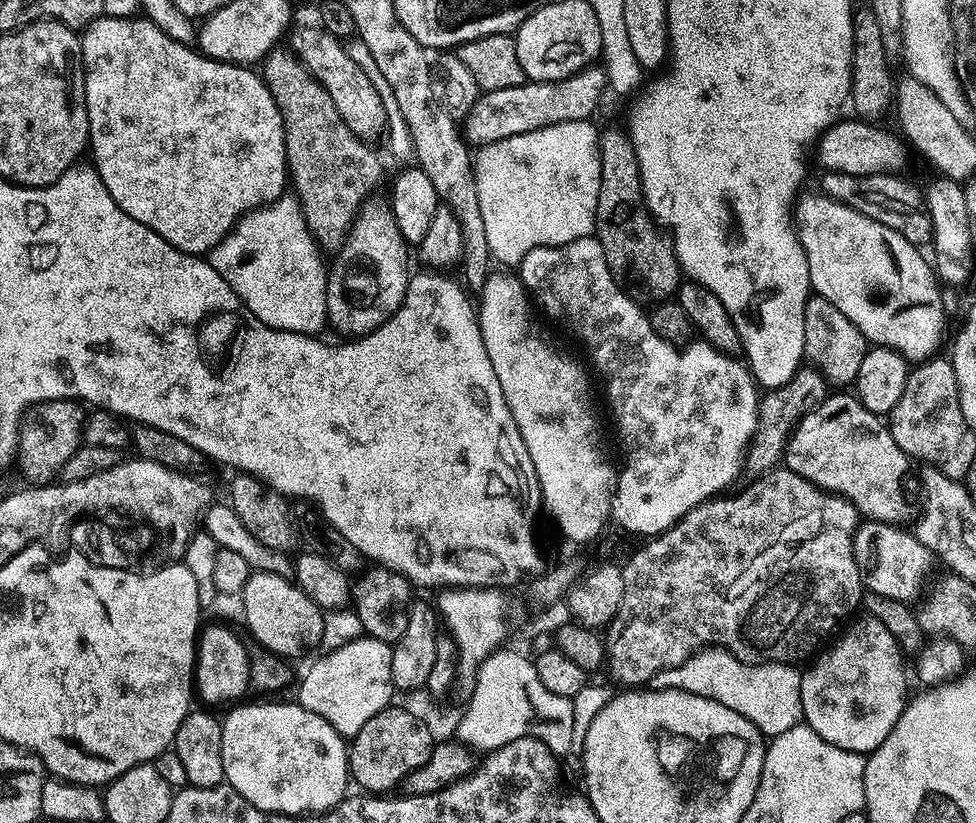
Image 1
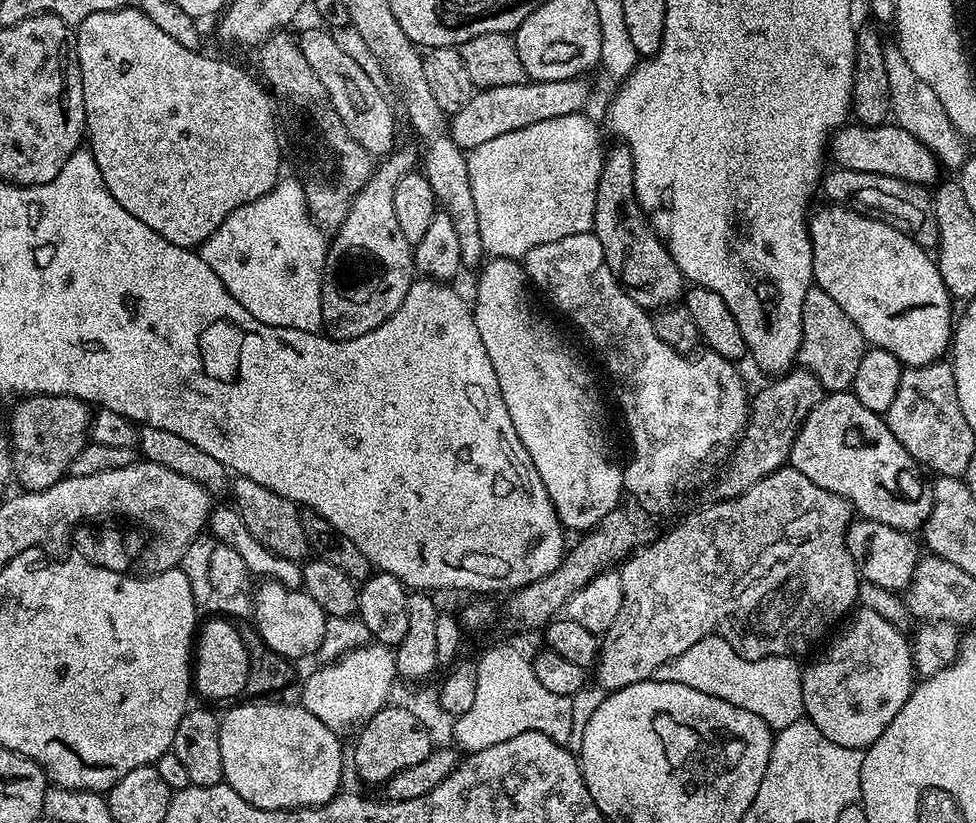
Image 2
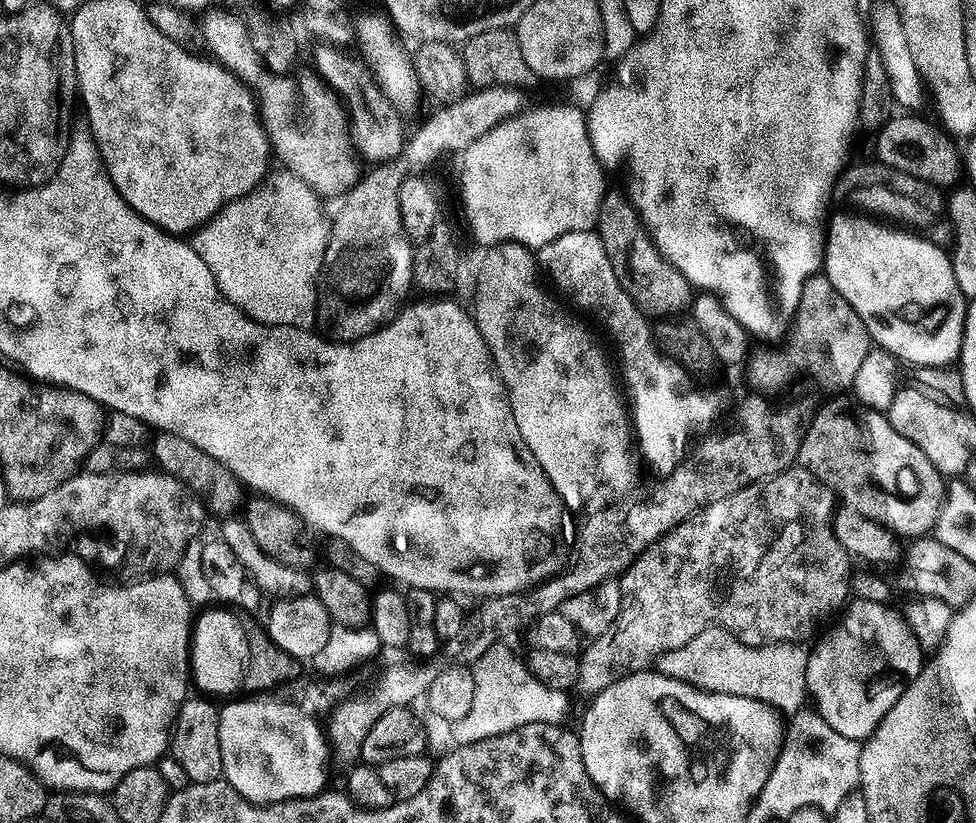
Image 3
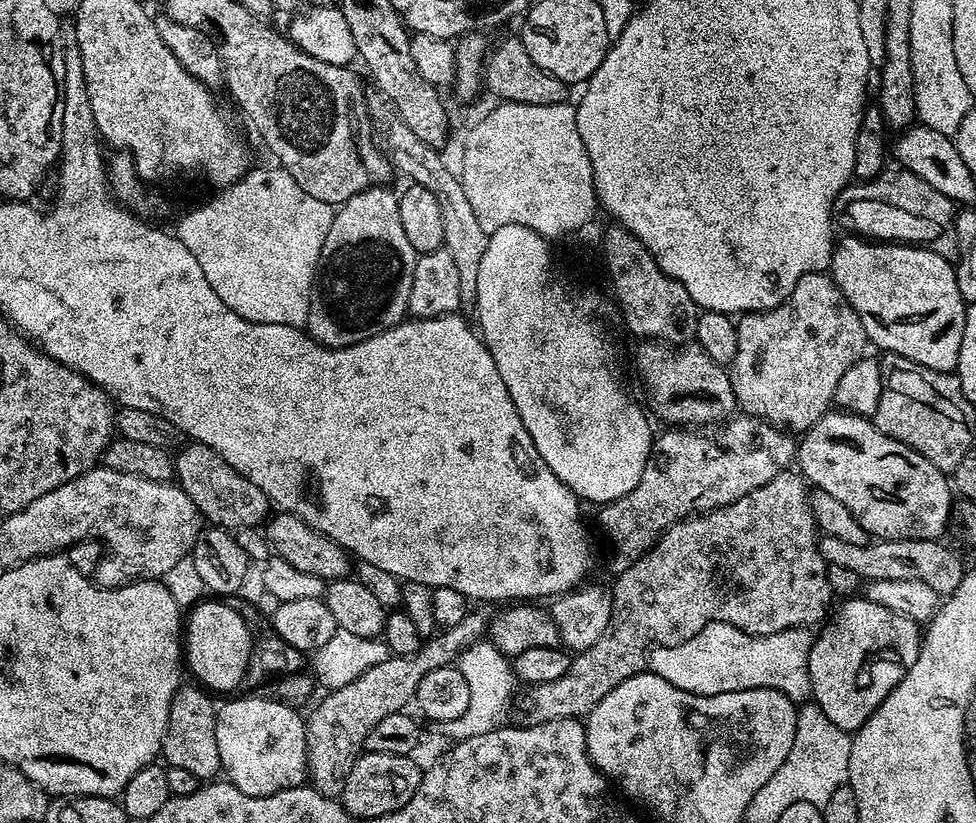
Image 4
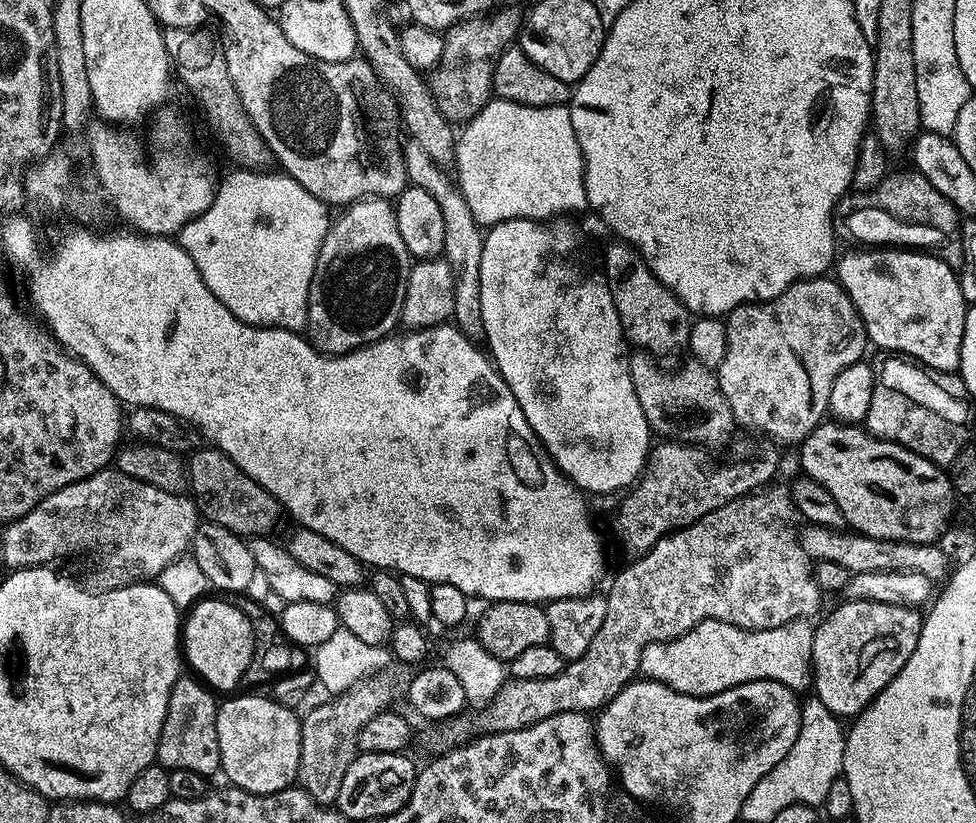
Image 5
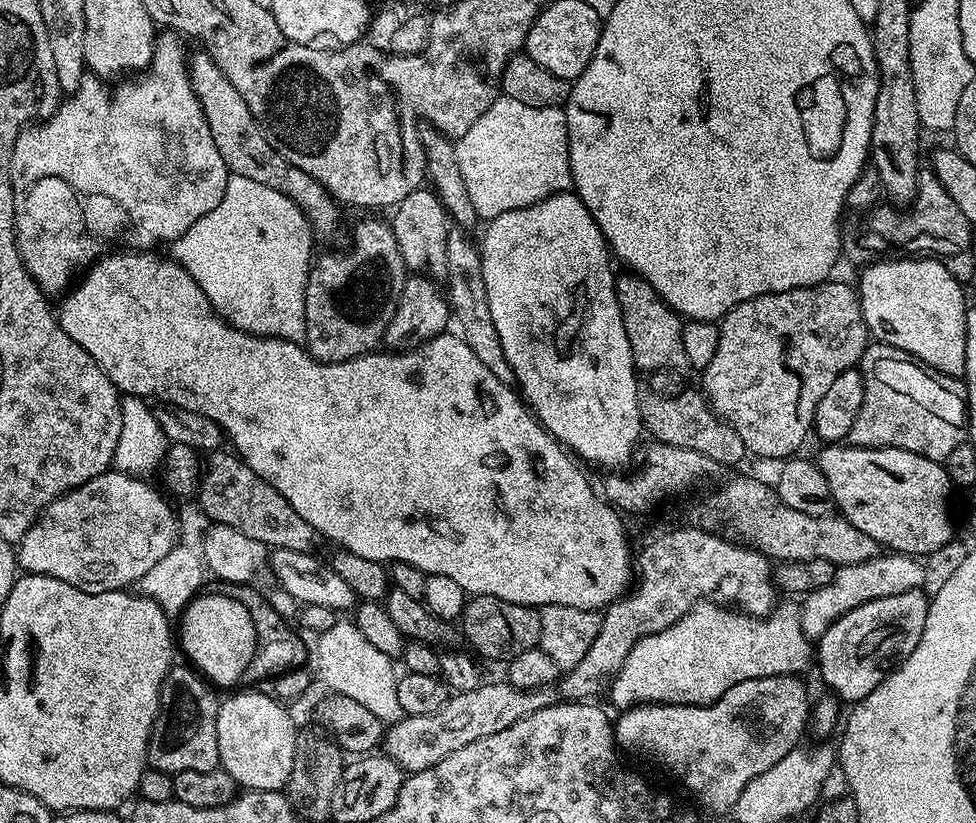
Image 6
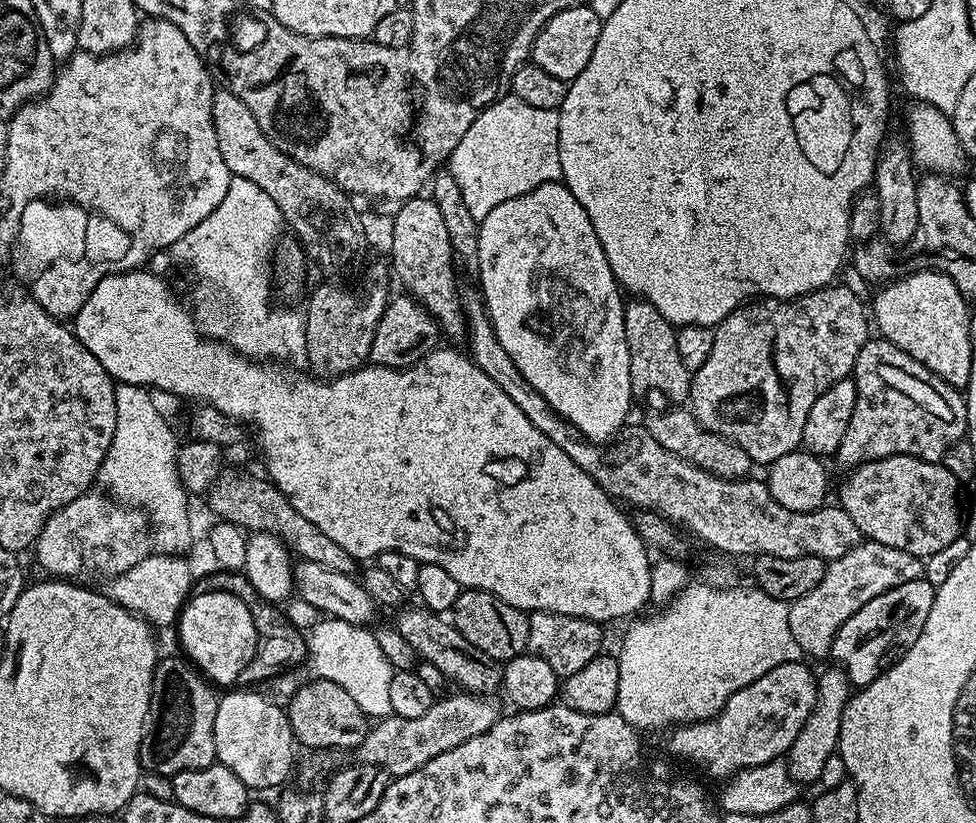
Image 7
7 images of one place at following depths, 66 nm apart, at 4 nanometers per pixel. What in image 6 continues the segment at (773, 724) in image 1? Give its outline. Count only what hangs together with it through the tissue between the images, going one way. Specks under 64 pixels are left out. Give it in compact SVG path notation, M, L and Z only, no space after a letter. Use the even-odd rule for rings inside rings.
M701 602L692 607L674 626L656 634L643 636L620 671L612 677L612 704L616 710L638 704L713 704L730 686L754 678L804 674L808 663L814 660L814 644L803 632L800 621L800 604L781 603L767 616L749 616L719 602Z

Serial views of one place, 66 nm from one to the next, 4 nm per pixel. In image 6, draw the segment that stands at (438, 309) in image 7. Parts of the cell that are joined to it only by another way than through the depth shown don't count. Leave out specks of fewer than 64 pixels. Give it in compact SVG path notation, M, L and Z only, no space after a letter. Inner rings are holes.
M419 186L395 206L390 227L394 242L398 242L398 250L402 250L405 269L412 274L440 278L446 270L446 238L450 217L435 192L425 188Z

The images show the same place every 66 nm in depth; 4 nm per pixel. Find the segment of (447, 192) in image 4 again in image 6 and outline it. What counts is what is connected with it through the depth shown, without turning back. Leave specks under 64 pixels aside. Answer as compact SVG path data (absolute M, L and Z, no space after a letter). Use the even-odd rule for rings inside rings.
M452 226L448 229L446 238L446 299L450 309L451 319L457 324L458 335L470 346L470 351L482 361L482 366L498 378L498 382L506 385L513 383L512 367L506 362L498 332L494 330L494 320L490 318L490 302L486 298L486 278L482 278L482 258L477 241L471 240L465 229Z

